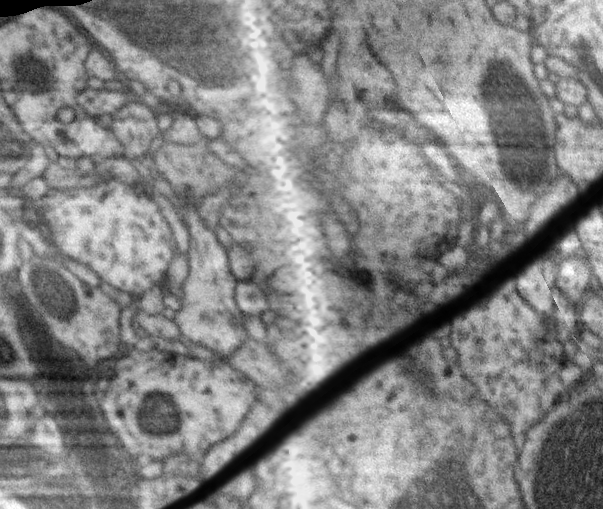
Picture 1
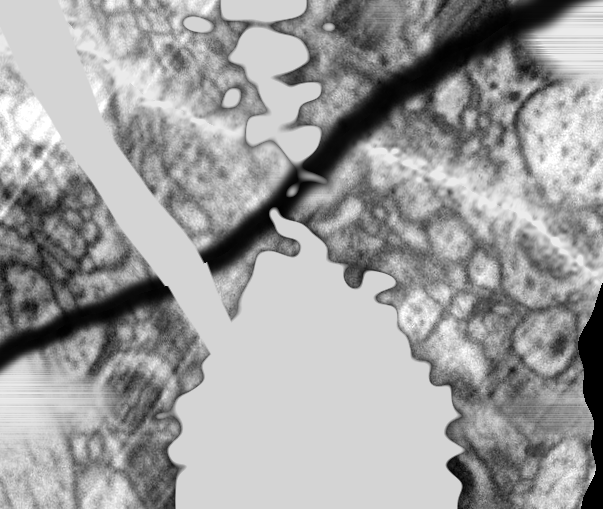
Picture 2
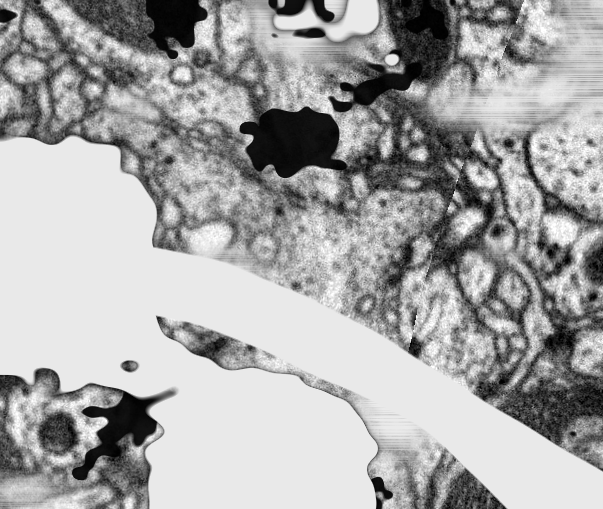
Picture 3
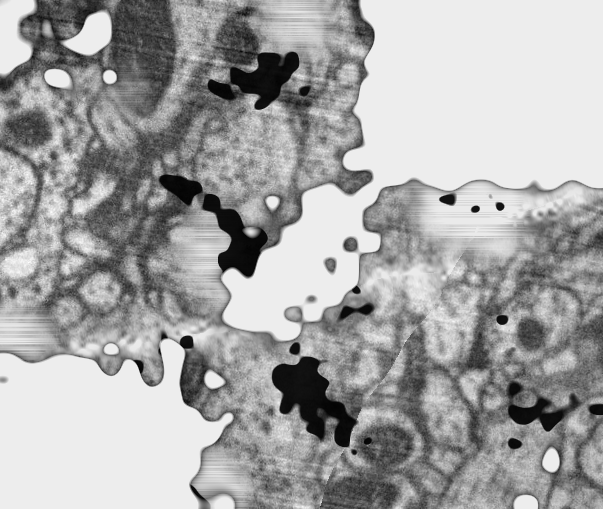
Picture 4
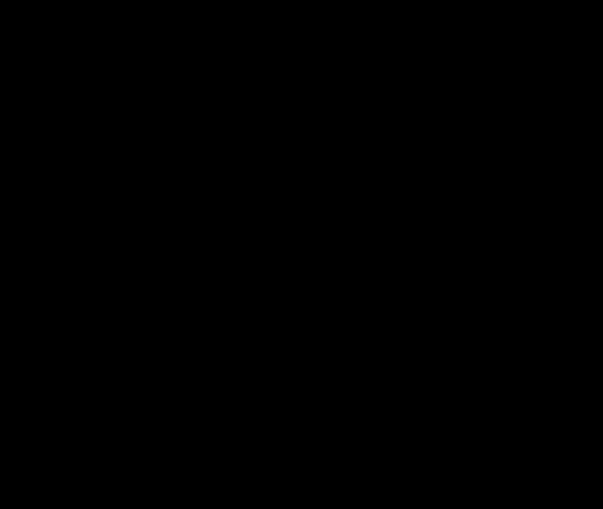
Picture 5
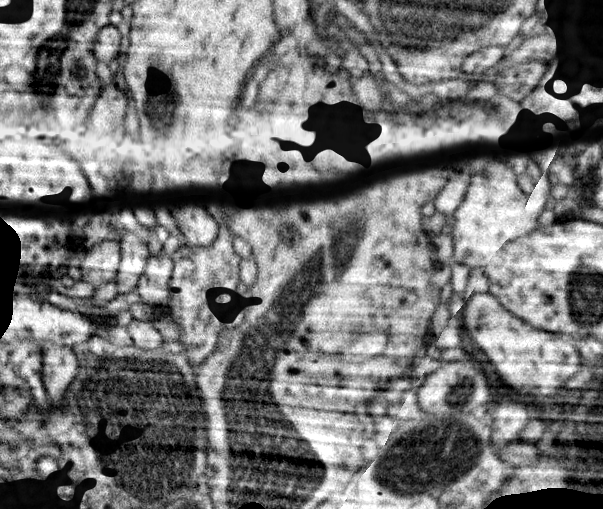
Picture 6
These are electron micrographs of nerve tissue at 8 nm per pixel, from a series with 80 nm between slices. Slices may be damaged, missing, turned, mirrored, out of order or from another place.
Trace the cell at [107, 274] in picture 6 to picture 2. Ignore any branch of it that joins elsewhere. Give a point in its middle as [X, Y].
[449, 239]

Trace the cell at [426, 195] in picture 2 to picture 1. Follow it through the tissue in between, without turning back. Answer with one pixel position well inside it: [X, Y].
[538, 285]

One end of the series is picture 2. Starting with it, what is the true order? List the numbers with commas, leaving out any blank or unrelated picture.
2, 4, 3, 1, 6

